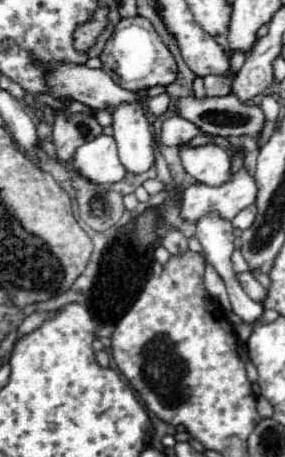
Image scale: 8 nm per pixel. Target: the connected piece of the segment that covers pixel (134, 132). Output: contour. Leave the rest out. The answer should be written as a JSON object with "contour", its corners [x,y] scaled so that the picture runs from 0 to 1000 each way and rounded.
{"contour":[[[418,232],[396,245],[396,284],[404,284],[396,302],[418,319],[418,350],[439,363],[439,372],[460,381],[516,376],[544,359],[544,324],[537,324],[544,306],[502,241],[488,241],[488,232]]]}

